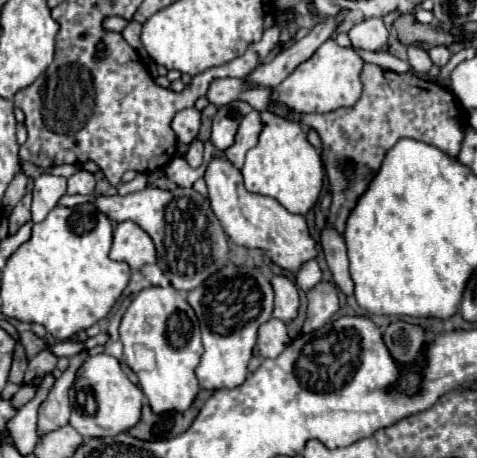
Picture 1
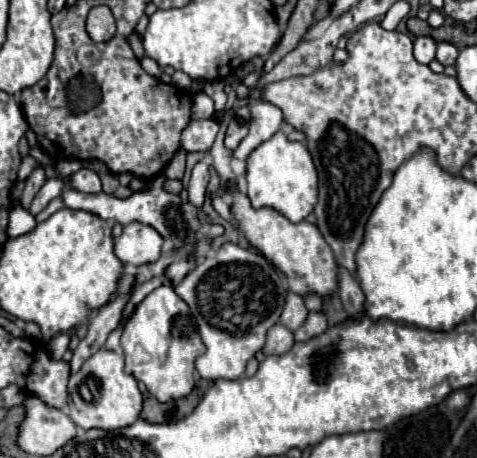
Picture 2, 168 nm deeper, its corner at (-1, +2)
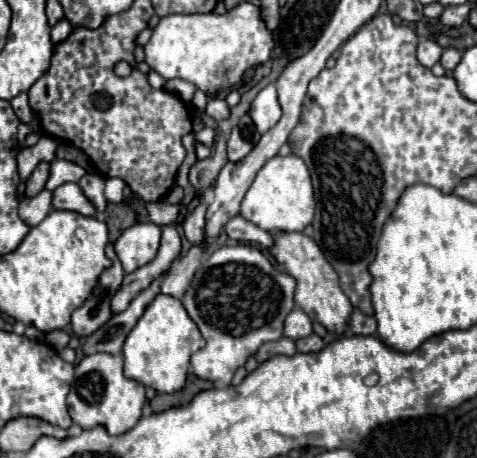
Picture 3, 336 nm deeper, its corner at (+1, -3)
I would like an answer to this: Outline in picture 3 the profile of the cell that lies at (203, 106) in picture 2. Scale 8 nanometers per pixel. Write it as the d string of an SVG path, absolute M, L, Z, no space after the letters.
M208 99L208 103L206 103L206 115L208 117L212 117L212 119L216 119L216 121L220 121L220 119L226 119L228 117L228 113L230 113L230 109L228 109L228 105L222 101L222 99Z

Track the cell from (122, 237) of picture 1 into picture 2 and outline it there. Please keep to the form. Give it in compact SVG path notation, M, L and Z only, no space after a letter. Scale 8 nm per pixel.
M130 222L114 240L114 252L126 266L156 262L162 250L162 236L142 222Z

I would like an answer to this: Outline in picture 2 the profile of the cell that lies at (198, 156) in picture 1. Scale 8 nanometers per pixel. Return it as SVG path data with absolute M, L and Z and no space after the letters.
M198 162L192 170L192 178L188 184L188 198L190 202L198 208L198 212L202 212L202 204L206 200L206 186L208 186L208 164L206 162Z

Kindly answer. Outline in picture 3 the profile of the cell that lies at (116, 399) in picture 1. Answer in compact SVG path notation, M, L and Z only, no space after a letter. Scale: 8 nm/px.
M94 353L94 355L86 355L76 365L76 375L68 393L68 413L72 421L82 429L94 429L102 425L106 433L122 435L138 423L144 401L146 401L144 385L132 379L126 379L122 375L120 355L114 357L108 353Z

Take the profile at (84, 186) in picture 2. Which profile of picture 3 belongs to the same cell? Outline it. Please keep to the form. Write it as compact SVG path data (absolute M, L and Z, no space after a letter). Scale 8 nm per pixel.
M86 173L80 181L78 181L80 189L84 191L84 195L96 205L96 209L102 213L106 209L106 197L104 197L104 179L100 175L92 175Z

